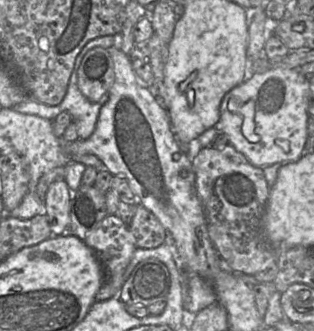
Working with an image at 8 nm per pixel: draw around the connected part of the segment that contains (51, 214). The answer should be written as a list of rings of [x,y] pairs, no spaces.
[[[56,180],[48,188],[45,199],[45,216],[53,235],[60,235],[70,224],[72,191],[65,180]]]

